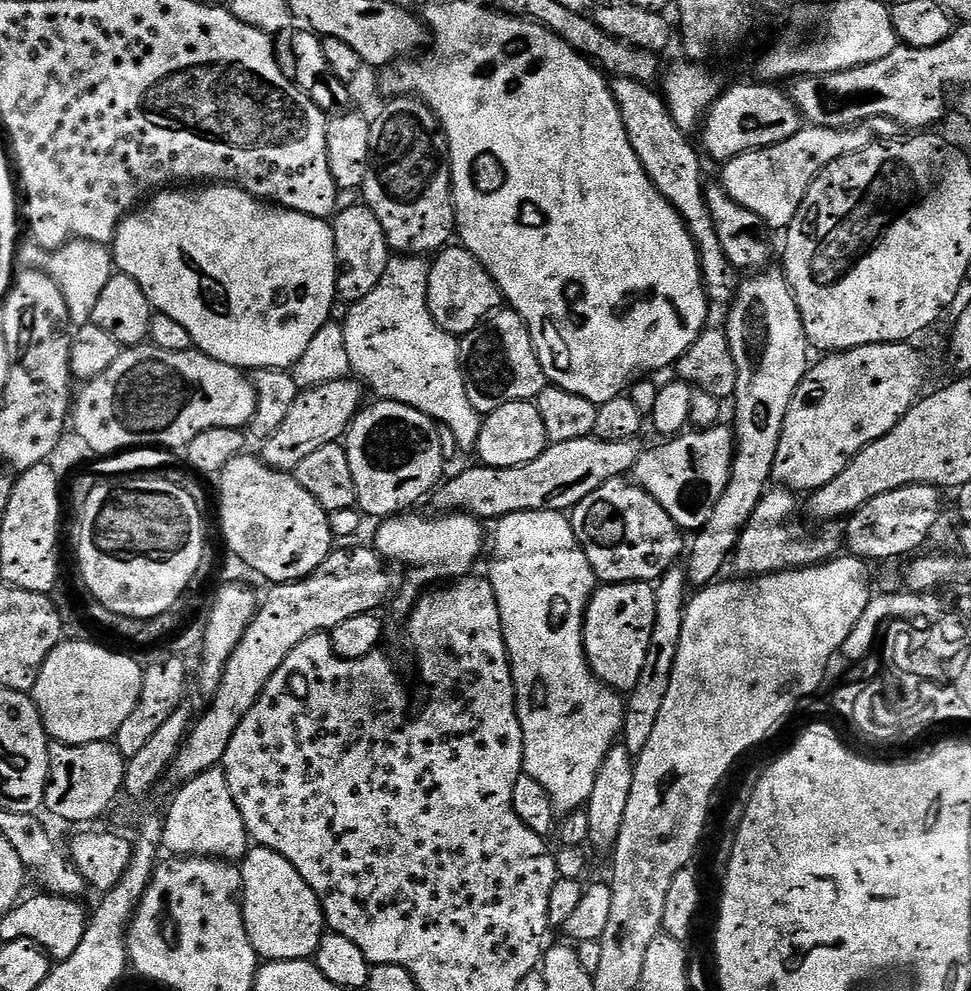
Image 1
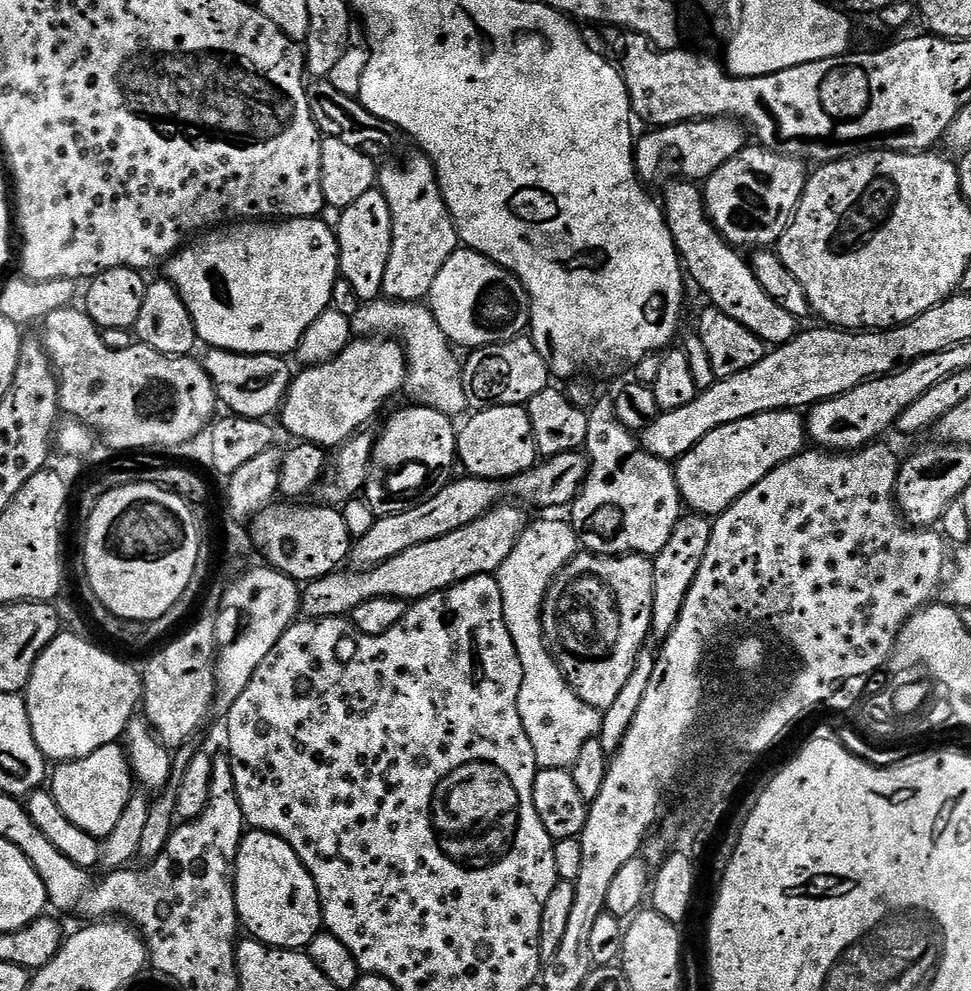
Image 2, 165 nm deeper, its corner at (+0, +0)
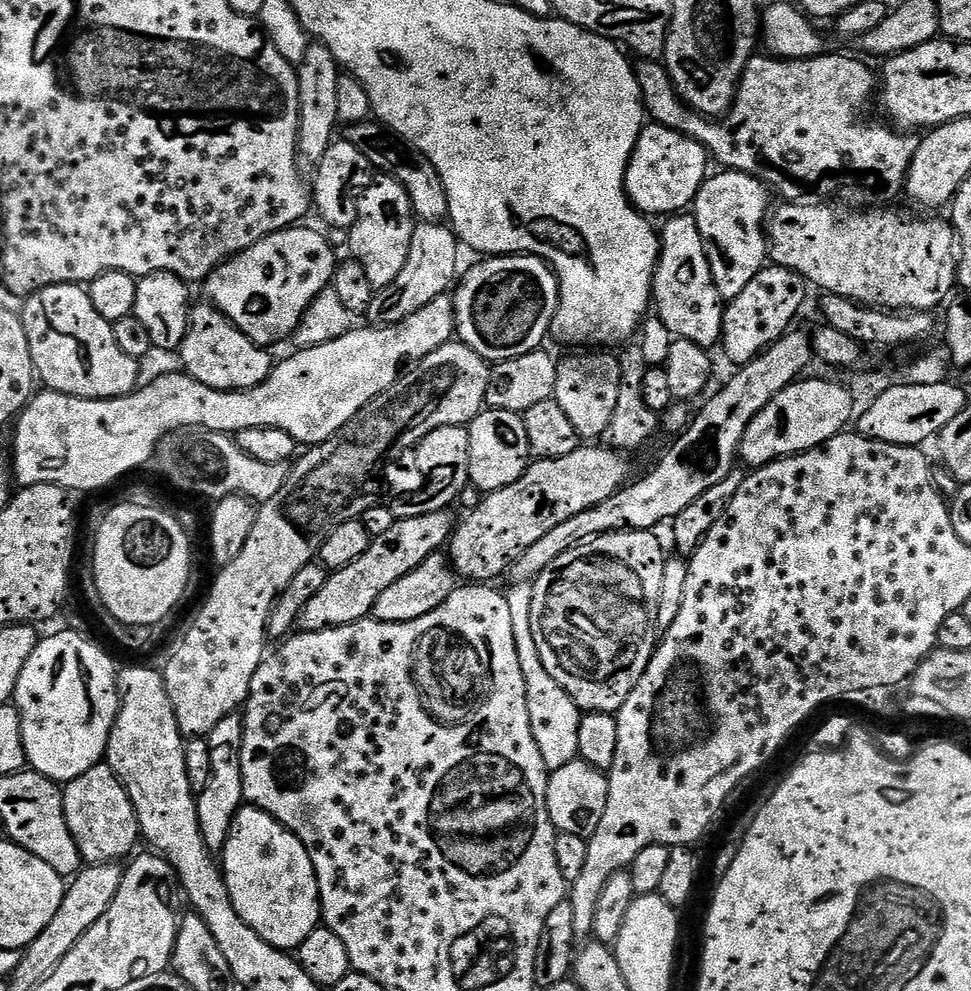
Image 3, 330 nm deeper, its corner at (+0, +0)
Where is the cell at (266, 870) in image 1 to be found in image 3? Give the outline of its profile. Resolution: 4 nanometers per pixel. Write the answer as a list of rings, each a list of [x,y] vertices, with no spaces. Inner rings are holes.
[[[244,806],[236,813],[224,844],[222,875],[230,890],[234,910],[238,910],[242,922],[246,922],[246,926],[250,926],[265,942],[278,949],[299,949],[300,944],[306,942],[308,935],[321,923],[320,891],[310,854],[306,854],[306,846],[302,846],[294,833],[286,830],[286,826],[279,824],[261,808]]]

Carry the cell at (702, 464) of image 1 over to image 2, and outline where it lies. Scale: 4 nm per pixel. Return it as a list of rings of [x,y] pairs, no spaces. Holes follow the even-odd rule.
[[[785,410],[767,412],[750,418],[742,418],[738,422],[730,422],[726,426],[718,426],[718,430],[710,430],[698,446],[694,446],[686,455],[675,461],[676,485],[680,491],[681,501],[688,504],[693,513],[715,518],[731,506],[735,500],[742,498],[746,490],[753,488],[766,474],[773,472],[779,464],[793,460],[806,448],[806,420],[799,411]]]

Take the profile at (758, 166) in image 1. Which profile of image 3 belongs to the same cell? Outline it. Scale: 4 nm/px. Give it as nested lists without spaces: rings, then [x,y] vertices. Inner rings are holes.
[[[717,171],[709,175],[703,186],[696,191],[694,215],[714,278],[720,299],[727,302],[738,298],[742,290],[754,279],[770,260],[770,245],[766,221],[770,216],[768,208],[768,185],[756,176],[745,172]]]

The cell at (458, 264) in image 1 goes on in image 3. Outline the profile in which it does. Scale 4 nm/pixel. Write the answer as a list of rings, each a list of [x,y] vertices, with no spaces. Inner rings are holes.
[[[513,254],[511,256],[493,256],[491,258],[480,258],[476,265],[469,270],[468,273],[459,277],[458,283],[454,288],[454,303],[456,305],[456,336],[459,343],[470,346],[480,357],[489,362],[499,362],[501,360],[509,360],[510,358],[518,358],[522,354],[530,354],[537,351],[541,347],[540,344],[545,339],[549,339],[552,331],[552,319],[556,313],[556,308],[560,304],[560,283],[556,280],[556,274],[552,271],[552,267],[548,265],[546,260],[537,256],[527,254]]]

